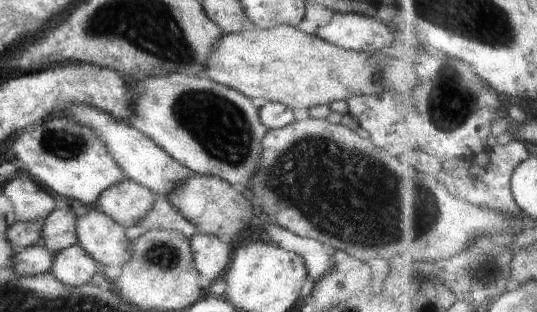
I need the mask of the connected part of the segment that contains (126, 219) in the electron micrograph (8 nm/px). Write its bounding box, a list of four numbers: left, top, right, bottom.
[97,179,156,228]

